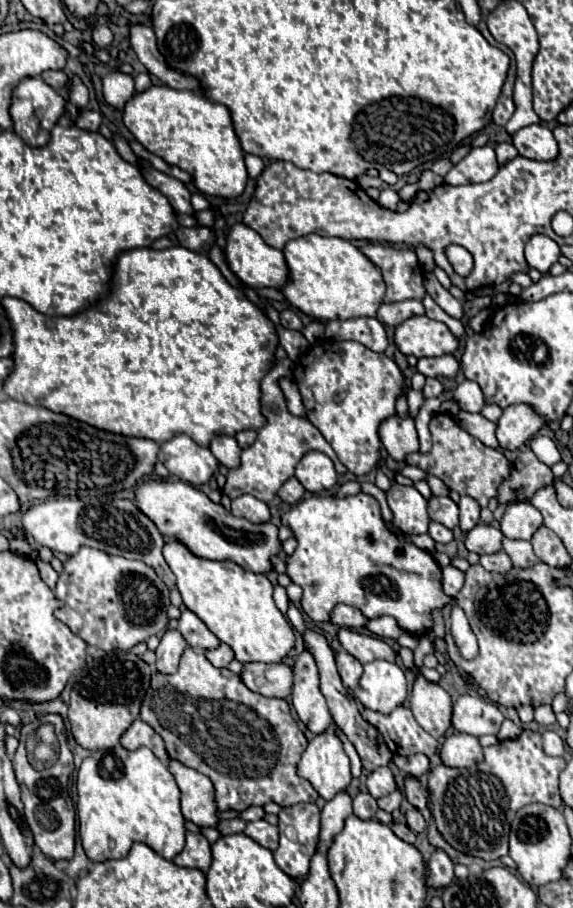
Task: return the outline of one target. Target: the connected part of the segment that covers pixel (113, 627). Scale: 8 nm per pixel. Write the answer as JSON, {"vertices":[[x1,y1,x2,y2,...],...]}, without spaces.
{"vertices":[[81,548,75,556,71,556,63,564,63,572,59,574,59,582,55,588,59,600,63,600,63,608,55,612,55,616,65,622,79,638,83,638,91,646,101,646,105,652,111,650,129,650,139,642,145,642,149,636,159,634,167,628,167,608,169,608,169,590,161,582,161,578,139,560,127,560,121,556,109,556,101,550]]}

